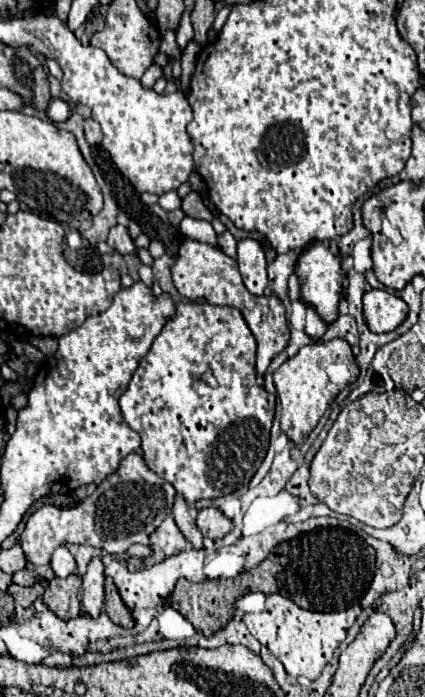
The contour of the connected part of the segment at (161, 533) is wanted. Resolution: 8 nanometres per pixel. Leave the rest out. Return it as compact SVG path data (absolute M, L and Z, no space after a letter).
M171 515L151 535L151 547L153 547L151 557L147 557L147 559L129 559L127 569L129 571L139 571L139 569L153 567L155 563L161 563L163 559L167 559L167 557L171 557L171 555L175 555L175 553L179 553L187 547L187 541L183 539L183 533L179 531L179 527L175 525Z

